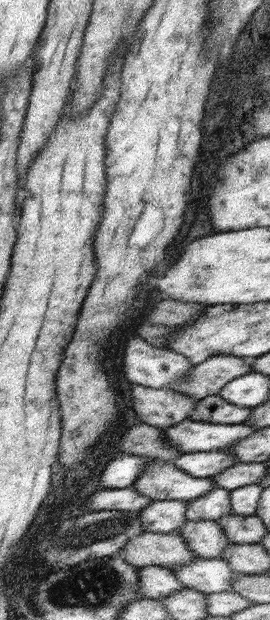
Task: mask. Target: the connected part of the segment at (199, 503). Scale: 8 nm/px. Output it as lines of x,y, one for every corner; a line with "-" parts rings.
215,486
212,492
188,501
186,517
189,521
217,521
234,514
231,507
230,491

